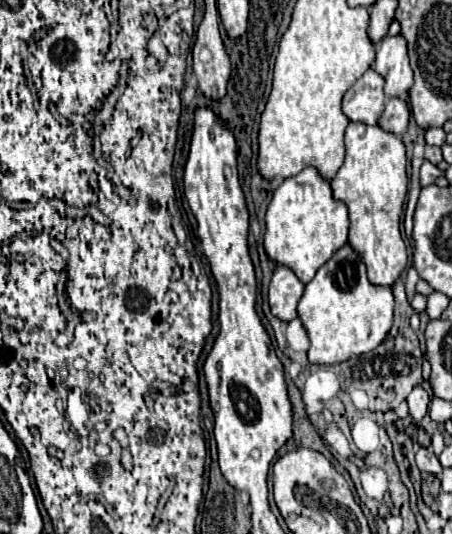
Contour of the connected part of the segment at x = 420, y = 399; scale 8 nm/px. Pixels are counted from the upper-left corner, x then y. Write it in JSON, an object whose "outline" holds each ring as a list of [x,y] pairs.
{"outline":[[[417,385],[409,397],[407,397],[407,405],[409,405],[409,413],[411,417],[419,423],[425,415],[427,415],[427,405],[429,405],[429,395],[423,391],[421,385]]]}

